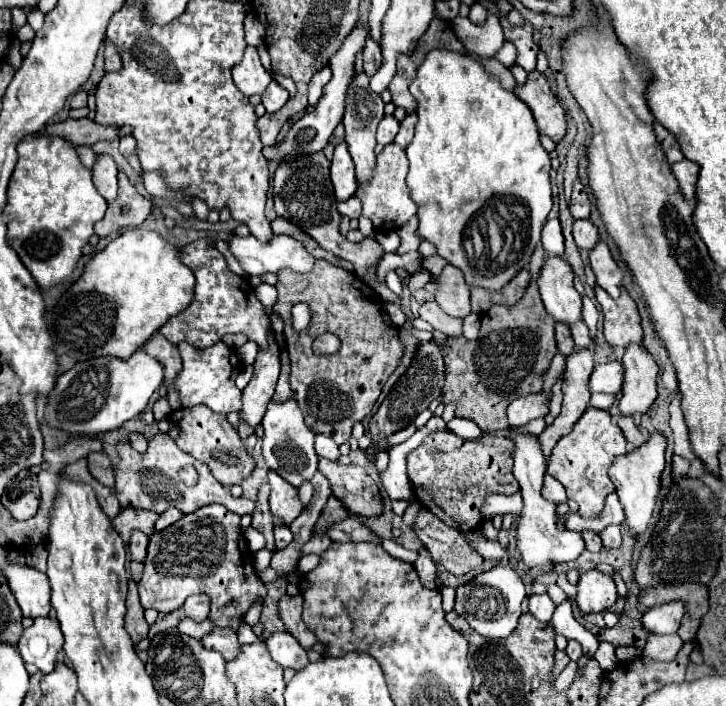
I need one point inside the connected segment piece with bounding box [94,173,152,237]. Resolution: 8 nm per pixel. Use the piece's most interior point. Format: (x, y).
(131, 209)

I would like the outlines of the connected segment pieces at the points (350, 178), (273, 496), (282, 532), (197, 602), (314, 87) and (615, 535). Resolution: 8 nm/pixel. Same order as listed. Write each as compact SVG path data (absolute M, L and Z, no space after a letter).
M344 141L340 145L336 145L336 149L334 149L330 177L332 177L332 185L334 185L334 195L338 201L348 201L356 193L358 183L356 183L356 175L354 175L354 161L352 161Z
M268 471L268 483L270 483L270 511L272 515L280 517L286 525L290 525L304 509L298 489L290 487L278 473Z
M276 525L274 527L274 545L276 549L284 549L292 541L292 533L286 525Z
M190 595L190 599L186 599L184 603L184 611L186 617L194 619L194 621L204 621L210 613L210 597L208 595Z
M324 67L324 69L320 69L318 73L314 73L314 77L312 77L312 81L310 81L310 89L308 89L308 101L310 101L310 105L316 105L316 103L318 103L324 85L326 85L330 79L332 79L330 67Z
M608 525L602 533L600 533L602 541L604 541L604 547L620 547L620 525Z

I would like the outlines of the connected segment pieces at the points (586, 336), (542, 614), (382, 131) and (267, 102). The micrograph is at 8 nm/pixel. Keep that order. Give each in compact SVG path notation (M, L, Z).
M584 321L574 323L570 329L572 329L572 337L574 337L574 343L576 343L576 349L592 347L592 337L590 337L590 331L588 331Z
M544 593L544 595L530 595L530 613L542 621L542 623L550 623L554 611L556 611L556 605L552 603L552 599Z
M386 115L386 117L380 121L380 125L378 125L378 133L376 133L378 145L386 147L388 143L392 143L394 137L396 137L396 133L398 133L398 121L396 121L392 115Z
M272 81L272 83L266 87L266 91L262 93L262 105L266 107L268 113L276 113L276 111L280 111L282 105L286 105L288 99L290 99L288 91L282 89L276 81Z

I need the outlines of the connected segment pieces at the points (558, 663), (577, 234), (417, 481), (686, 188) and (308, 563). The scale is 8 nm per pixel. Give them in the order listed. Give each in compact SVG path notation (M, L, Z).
M556 651L556 657L554 657L554 669L551 673L551 677L556 679L558 675L562 673L562 669L564 669L568 663L570 663L568 655L566 655L564 651Z
M586 219L574 221L574 231L572 233L574 233L574 241L576 241L580 251L590 251L600 241L598 229L590 221L586 221Z
M448 429L430 433L420 447L408 455L408 477L416 499L448 527L462 533L476 531L482 525L482 505L490 495L512 495L520 491L512 475L514 443L502 435L484 435L482 439L462 439Z
M684 159L684 161L680 161L680 163L674 163L672 167L672 173L674 173L674 177L676 177L676 181L678 181L678 187L680 187L680 193L684 195L684 199L694 199L696 195L696 181L698 181L698 171L700 171L700 167L698 165L694 165L694 161L688 161L688 159Z
M304 555L304 557L298 561L298 571L300 571L302 575L306 575L306 573L312 571L314 567L318 567L318 563L320 563L320 557L318 557L318 555Z

